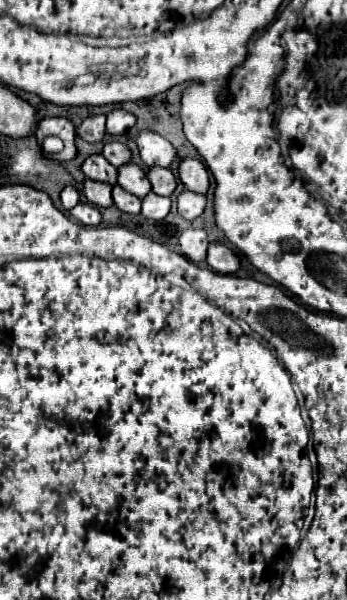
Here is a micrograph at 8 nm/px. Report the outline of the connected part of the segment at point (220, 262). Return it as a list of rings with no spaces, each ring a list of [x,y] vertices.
[[[211,244],[207,250],[207,264],[219,274],[233,274],[239,268],[239,258],[223,244]]]

